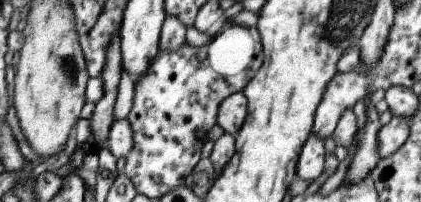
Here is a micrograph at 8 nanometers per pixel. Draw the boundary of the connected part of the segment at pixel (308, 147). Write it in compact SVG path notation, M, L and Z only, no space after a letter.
M310 134L302 145L295 168L295 178L304 180L308 185L314 182L323 173L324 159L323 142Z

